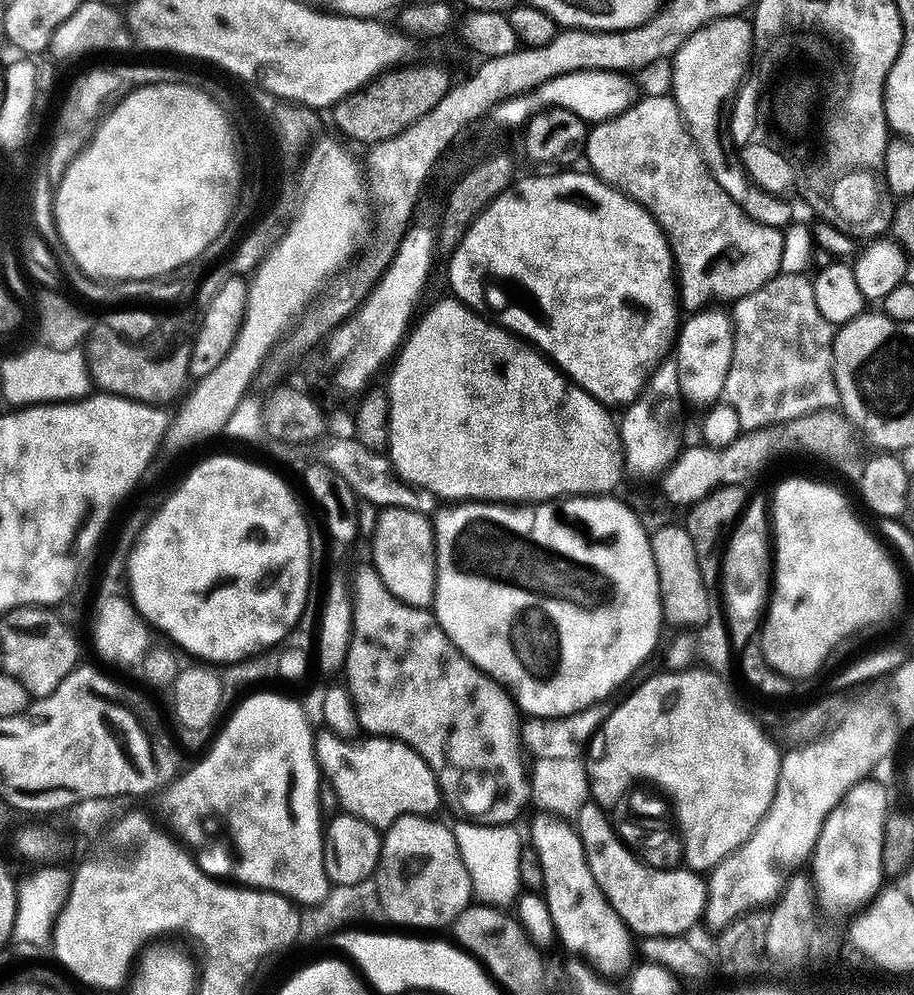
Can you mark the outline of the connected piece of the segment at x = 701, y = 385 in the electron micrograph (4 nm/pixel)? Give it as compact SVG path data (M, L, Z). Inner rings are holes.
M701 310L683 321L674 345L674 363L681 397L692 404L711 406L723 397L726 374L734 354L732 318L727 311Z

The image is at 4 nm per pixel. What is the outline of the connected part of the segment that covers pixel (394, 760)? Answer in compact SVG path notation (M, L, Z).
M327 730L317 731L314 739L316 763L327 787L334 790L340 799L340 808L347 815L362 818L378 830L387 830L400 816L432 816L435 808L441 807L436 775L423 758L401 740L372 736L353 742Z

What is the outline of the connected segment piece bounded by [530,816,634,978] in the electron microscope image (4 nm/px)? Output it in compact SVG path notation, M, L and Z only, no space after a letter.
M536 816L532 820L530 844L536 849L544 871L542 895L548 901L550 918L553 919L559 943L564 943L572 954L583 957L600 976L623 977L634 964L634 936L628 931L614 906L610 906L598 882L594 882L594 874L590 874L579 832L569 821L567 824L566 821L555 820L552 816Z

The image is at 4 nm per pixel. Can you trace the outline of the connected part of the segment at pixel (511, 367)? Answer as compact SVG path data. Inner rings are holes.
M455 298L440 300L421 320L419 317L419 319L415 321L411 331L407 333L406 339L403 341L402 347L399 349L398 355L391 365L391 367L393 366L392 373L389 374L388 385L386 385L386 391L388 393L388 446L386 456L388 460L391 461L392 471L396 476L401 478L405 484L413 485L417 488L425 488L430 491L432 495L444 502L507 502L513 506L519 506L521 504L535 504L537 502L556 502L564 497L599 496L601 494L611 493L613 491L612 487L619 482L620 475L623 477L626 472L624 466L624 447L620 444L620 430L614 416L612 420L611 414L608 413L611 411L609 411L605 405L601 404L600 401L595 400L585 388L579 388L577 384L573 384L572 381L552 363L549 357L541 354L535 347L529 346L523 339L517 338L499 323L493 322L493 324L491 324L490 321L483 320L483 318L479 316L480 314L479 311L470 310L468 305L463 304L461 300Z

